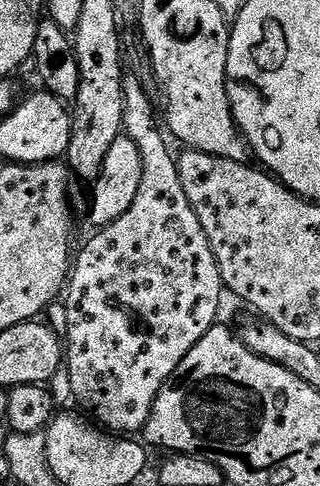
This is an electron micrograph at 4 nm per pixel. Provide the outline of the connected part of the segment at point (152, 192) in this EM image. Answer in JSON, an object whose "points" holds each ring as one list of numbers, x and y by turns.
{"points":[[124,76,123,79,123,133,133,143,137,143,137,151,141,151,141,188,137,191,137,199,133,199,133,207,121,215,113,223,102,226,87,241,87,246,83,250,78,250,73,261,73,268,69,273,69,280,65,286,65,298,67,297,67,337,65,333,65,374,67,381,71,384,71,391,76,401,85,409,83,410,90,418,93,418,102,428,117,435,131,435,140,432,148,421,152,413,152,405,160,393,161,387,177,371,181,359,193,351,210,329,220,320,219,308,223,305,225,298,225,286,221,279,221,271,217,267,217,259,209,247,209,239,201,227,201,219,197,219,197,211,193,211,193,203,189,203,189,195,185,195,185,186,181,183,179,174,179,162,176,154,171,154,171,149,167,146,169,137,161,128,161,121,155,118,155,105,151,102,151,97,147,94,147,89,143,86,143,81,139,77]]}

